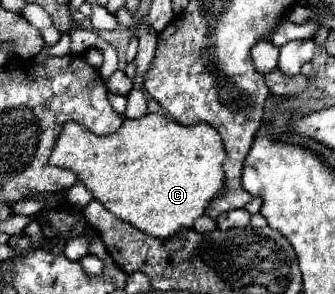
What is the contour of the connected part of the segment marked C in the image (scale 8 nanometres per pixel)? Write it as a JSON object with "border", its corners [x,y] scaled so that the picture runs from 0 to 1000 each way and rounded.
{"border":[[[439,388],[415,408],[373,401],[367,429],[325,463],[290,463],[224,415],[200,415],[176,449],[146,558],[212,578],[230,599],[230,619],[254,626],[278,673],[319,701],[343,735],[451,803],[504,810],[528,776],[570,776],[576,755],[612,728],[624,687],[666,646],[666,544],[672,510],[660,469],[630,429],[540,429],[481,388]]]}

